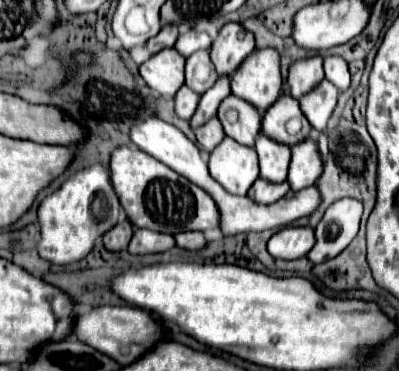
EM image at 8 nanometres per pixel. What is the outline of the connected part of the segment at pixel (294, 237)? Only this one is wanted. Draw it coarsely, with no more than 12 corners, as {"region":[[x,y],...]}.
{"region":[[283,227],[267,249],[275,259],[299,259],[315,245],[311,227]]}

